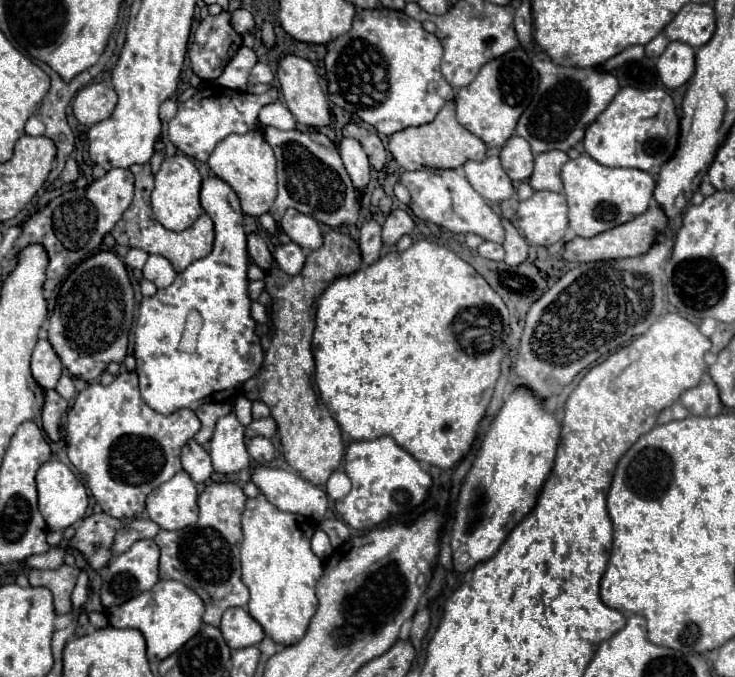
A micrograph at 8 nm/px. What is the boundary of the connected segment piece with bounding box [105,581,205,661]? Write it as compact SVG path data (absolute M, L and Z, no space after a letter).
M159 581L149 591L151 601L143 607L143 593L125 601L123 605L113 605L105 609L111 627L133 627L139 629L147 641L147 657L149 661L161 661L175 653L181 645L185 645L201 627L201 615L205 605L197 593L179 581Z

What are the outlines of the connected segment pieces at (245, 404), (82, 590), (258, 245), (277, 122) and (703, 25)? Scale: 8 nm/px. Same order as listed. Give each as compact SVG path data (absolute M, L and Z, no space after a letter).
M237 397L235 413L237 413L237 419L241 421L241 425L247 427L253 421L253 417L251 417L251 401L245 399L245 397Z
M81 571L79 579L77 579L77 585L75 585L75 591L73 591L73 597L71 597L73 611L79 611L85 603L85 599L87 599L87 573Z
M257 233L247 235L247 251L249 251L249 257L253 259L253 263L259 265L263 271L271 269L273 257L271 257L271 253L267 249L267 243L263 241L261 235L257 235Z
M269 103L259 111L259 121L263 125L271 125L277 129L295 129L295 117L289 113L289 109L281 103Z
M687 3L673 21L645 45L645 57L659 57L669 41L681 41L691 47L705 45L715 31L715 11L711 5Z

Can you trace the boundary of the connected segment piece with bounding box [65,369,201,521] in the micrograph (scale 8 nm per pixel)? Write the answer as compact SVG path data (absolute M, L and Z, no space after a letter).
M125 369L115 377L111 385L103 387L95 383L77 395L67 415L67 427L65 427L67 455L69 455L69 461L75 465L75 469L81 473L81 477L87 481L87 487L91 489L95 501L103 507L103 511L109 513L111 517L127 521L143 513L147 495L161 483L169 481L181 469L181 459L179 459L181 447L185 445L187 439L193 439L199 427L201 423L195 411L191 409L179 409L177 413L171 413L171 415L161 415L153 411L141 399L137 373Z

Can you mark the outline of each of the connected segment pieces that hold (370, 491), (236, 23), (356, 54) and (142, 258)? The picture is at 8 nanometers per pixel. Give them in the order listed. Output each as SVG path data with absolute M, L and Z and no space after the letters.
M393 437L353 441L345 453L345 473L349 475L353 489L341 501L335 501L335 511L357 531L373 529L387 517L407 513L409 509L421 505L431 487L431 475L425 473L419 461L401 449Z
M235 9L233 13L231 13L231 25L233 25L233 29L237 31L237 33L253 33L255 31L255 19L253 19L253 15L249 13L249 11L245 11L245 9Z
M387 7L361 9L353 19L351 31L333 39L327 45L325 69L327 69L327 81L329 81L329 87L327 87L329 99L337 107L359 115L365 123L373 125L379 133L387 137L405 127L429 123L439 113L443 103L455 97L453 87L441 77L441 71L439 71L441 53L443 53L441 41L437 41L435 35L427 33L419 21L411 19L403 11L395 11Z
M131 249L131 251L127 253L127 257L125 257L125 263L127 263L129 267L133 267L133 269L143 269L147 257L149 257L149 255L147 255L143 249Z

